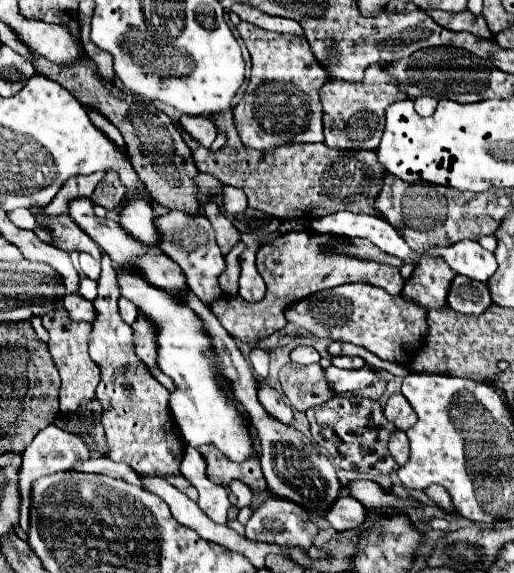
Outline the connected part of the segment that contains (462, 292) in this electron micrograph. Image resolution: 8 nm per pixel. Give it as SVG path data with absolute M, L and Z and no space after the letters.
M457 274L447 292L447 304L463 314L481 314L491 306L491 296L485 284Z

